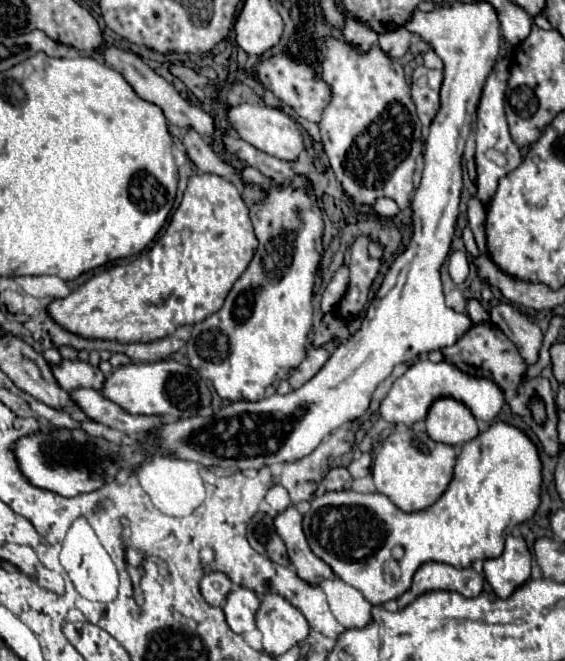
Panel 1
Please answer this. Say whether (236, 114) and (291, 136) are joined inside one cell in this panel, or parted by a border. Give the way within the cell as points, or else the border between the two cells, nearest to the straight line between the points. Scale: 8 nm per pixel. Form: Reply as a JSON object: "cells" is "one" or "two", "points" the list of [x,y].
{"cells":"one","points":[[287,136]]}

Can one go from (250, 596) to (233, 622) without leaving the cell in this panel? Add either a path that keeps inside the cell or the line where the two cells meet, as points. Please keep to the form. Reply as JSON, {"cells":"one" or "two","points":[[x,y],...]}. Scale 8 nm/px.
{"cells":"one","points":[[238,596],[230,620]]}

